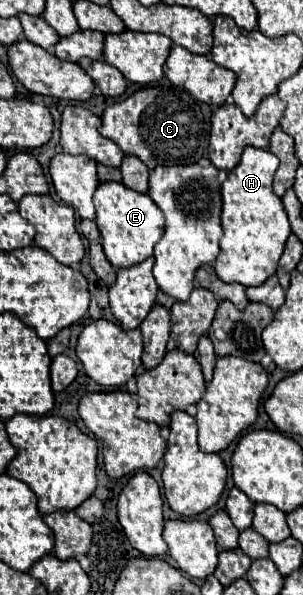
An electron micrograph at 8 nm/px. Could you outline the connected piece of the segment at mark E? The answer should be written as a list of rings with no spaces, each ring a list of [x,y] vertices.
[[[101,183],[93,195],[93,201],[97,207],[95,223],[101,231],[103,251],[113,267],[131,267],[153,255],[157,239],[163,235],[165,219],[161,209],[153,203],[149,195],[135,193],[123,183]]]

